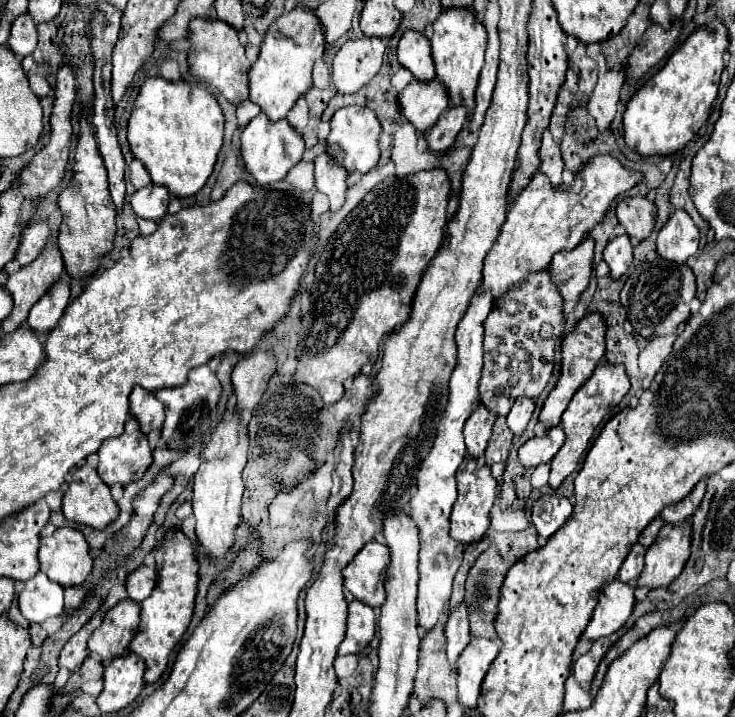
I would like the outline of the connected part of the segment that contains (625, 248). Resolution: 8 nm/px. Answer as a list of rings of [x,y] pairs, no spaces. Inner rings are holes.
[[[626,234],[614,238],[604,248],[604,262],[610,266],[610,276],[620,278],[632,264],[632,244]]]

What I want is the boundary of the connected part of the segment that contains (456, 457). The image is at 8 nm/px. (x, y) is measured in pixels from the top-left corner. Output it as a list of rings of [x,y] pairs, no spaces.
[[[478,288],[472,296],[466,314],[462,316],[458,330],[456,330],[456,368],[450,376],[450,392],[448,402],[442,412],[442,422],[438,422],[438,434],[434,438],[434,446],[422,468],[418,470],[418,492],[412,496],[406,512],[420,528],[420,580],[418,580],[418,626],[424,632],[430,632],[440,616],[446,612],[452,580],[462,564],[462,544],[454,542],[448,534],[450,530],[450,510],[456,502],[456,470],[466,456],[462,428],[464,422],[470,418],[478,404],[478,378],[482,370],[482,328],[484,320],[492,310],[492,294],[484,288]]]

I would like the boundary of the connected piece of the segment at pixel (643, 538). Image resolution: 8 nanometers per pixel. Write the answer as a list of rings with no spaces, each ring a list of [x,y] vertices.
[[[662,516],[654,518],[654,522],[650,522],[650,526],[646,526],[646,530],[642,530],[638,542],[640,542],[644,548],[648,548],[648,546],[654,542],[654,538],[656,538],[658,530],[662,528],[662,524],[664,524],[664,522],[662,522]]]

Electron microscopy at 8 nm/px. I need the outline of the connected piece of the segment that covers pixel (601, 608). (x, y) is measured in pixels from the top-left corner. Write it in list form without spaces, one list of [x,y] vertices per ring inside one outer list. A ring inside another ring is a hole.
[[[614,578],[598,596],[594,614],[584,630],[584,638],[598,640],[620,630],[632,614],[634,608],[634,586]]]

